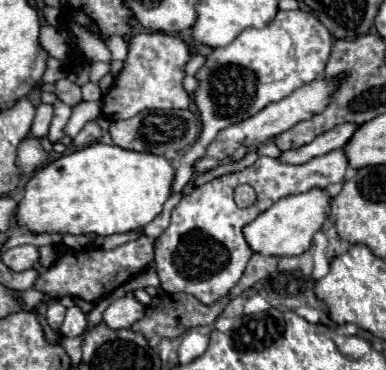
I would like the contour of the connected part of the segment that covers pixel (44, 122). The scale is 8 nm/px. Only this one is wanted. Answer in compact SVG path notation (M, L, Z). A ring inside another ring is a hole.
M40 103L38 109L36 109L36 117L34 117L34 123L32 123L32 131L30 133L34 137L46 137L48 135L50 121L52 121L52 105Z

